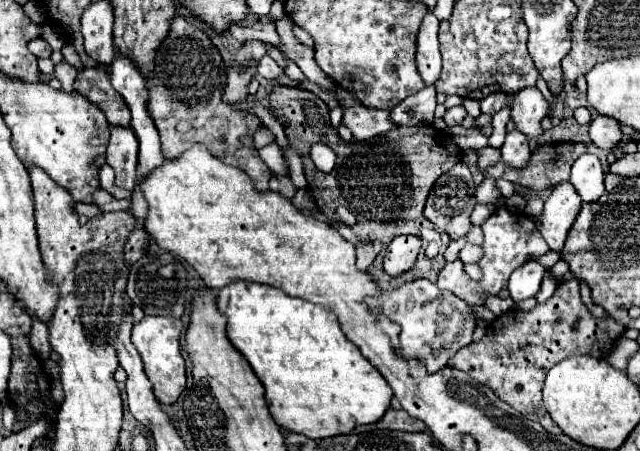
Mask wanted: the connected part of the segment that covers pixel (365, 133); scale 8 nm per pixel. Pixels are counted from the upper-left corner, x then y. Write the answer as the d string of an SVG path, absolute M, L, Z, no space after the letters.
M355 105L355 107L345 109L343 123L353 131L353 137L357 141L365 141L375 135L387 133L389 129L395 127L389 115L391 111L371 111L361 105Z

